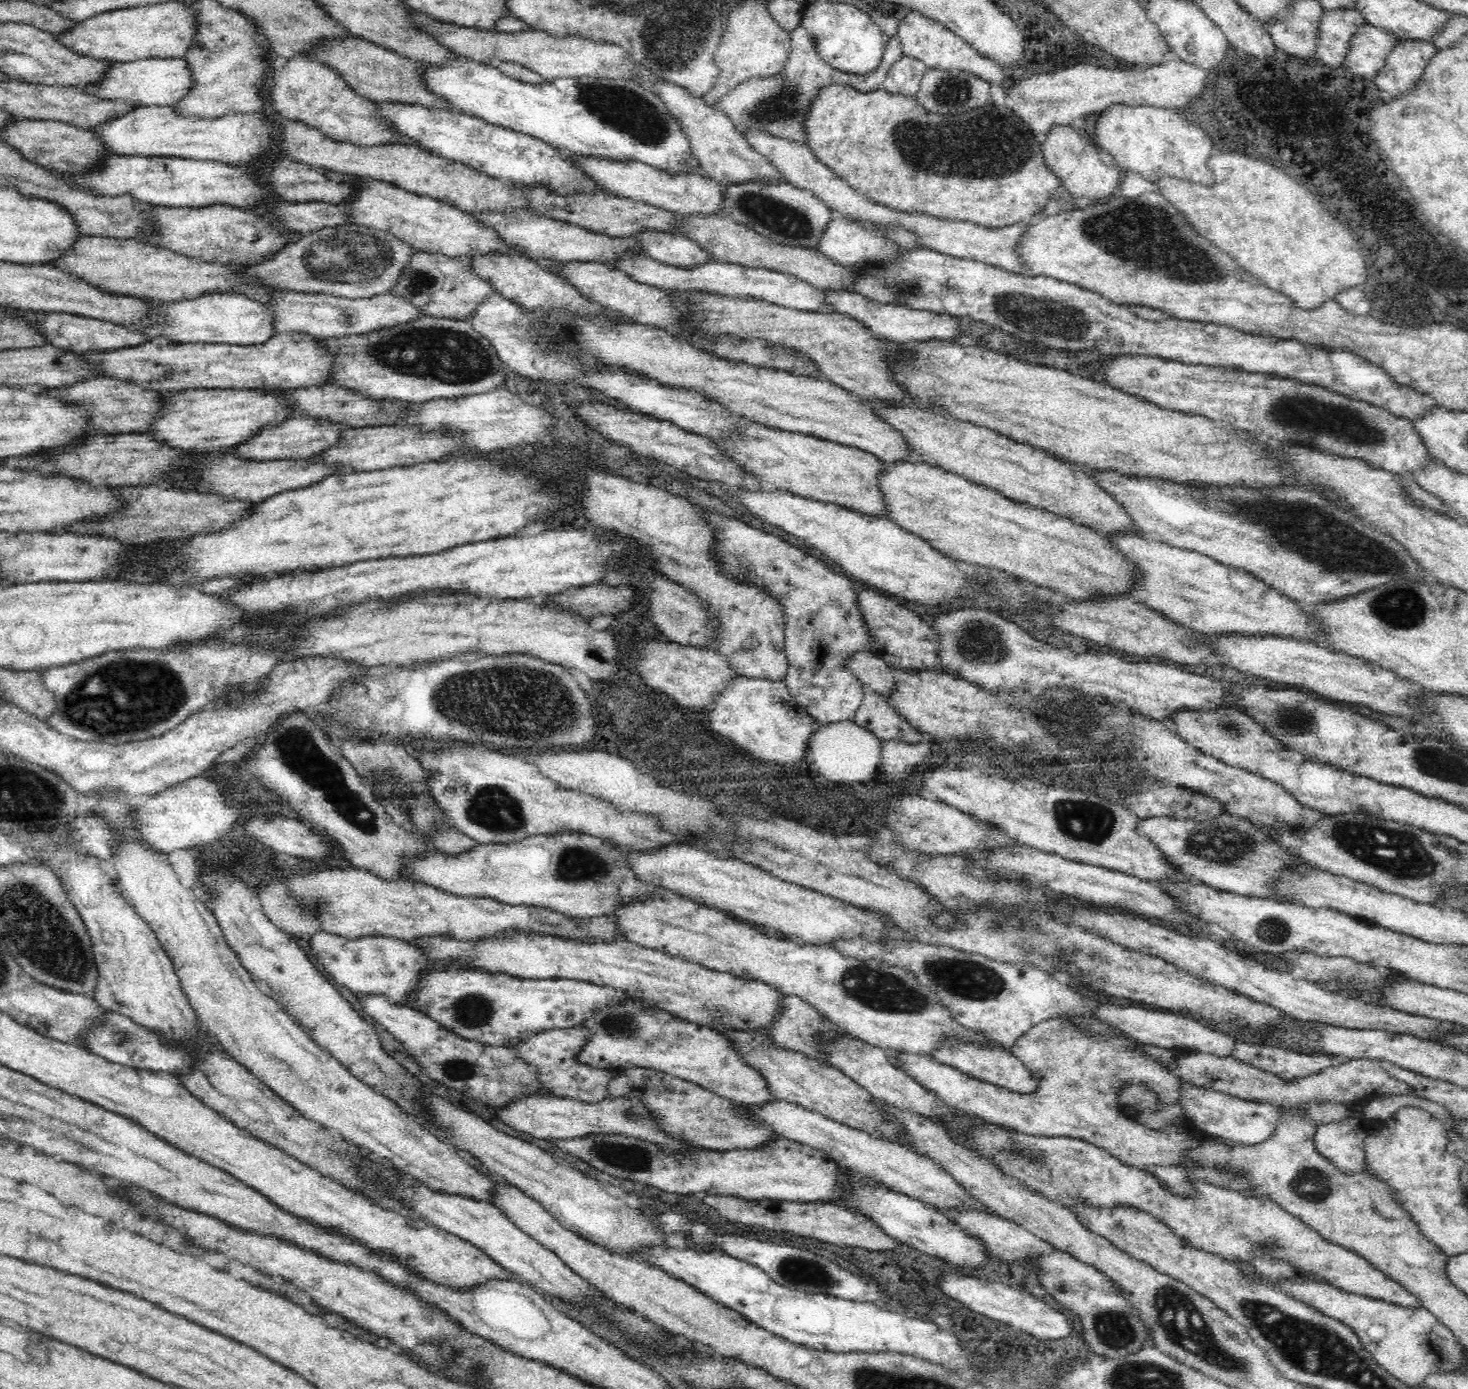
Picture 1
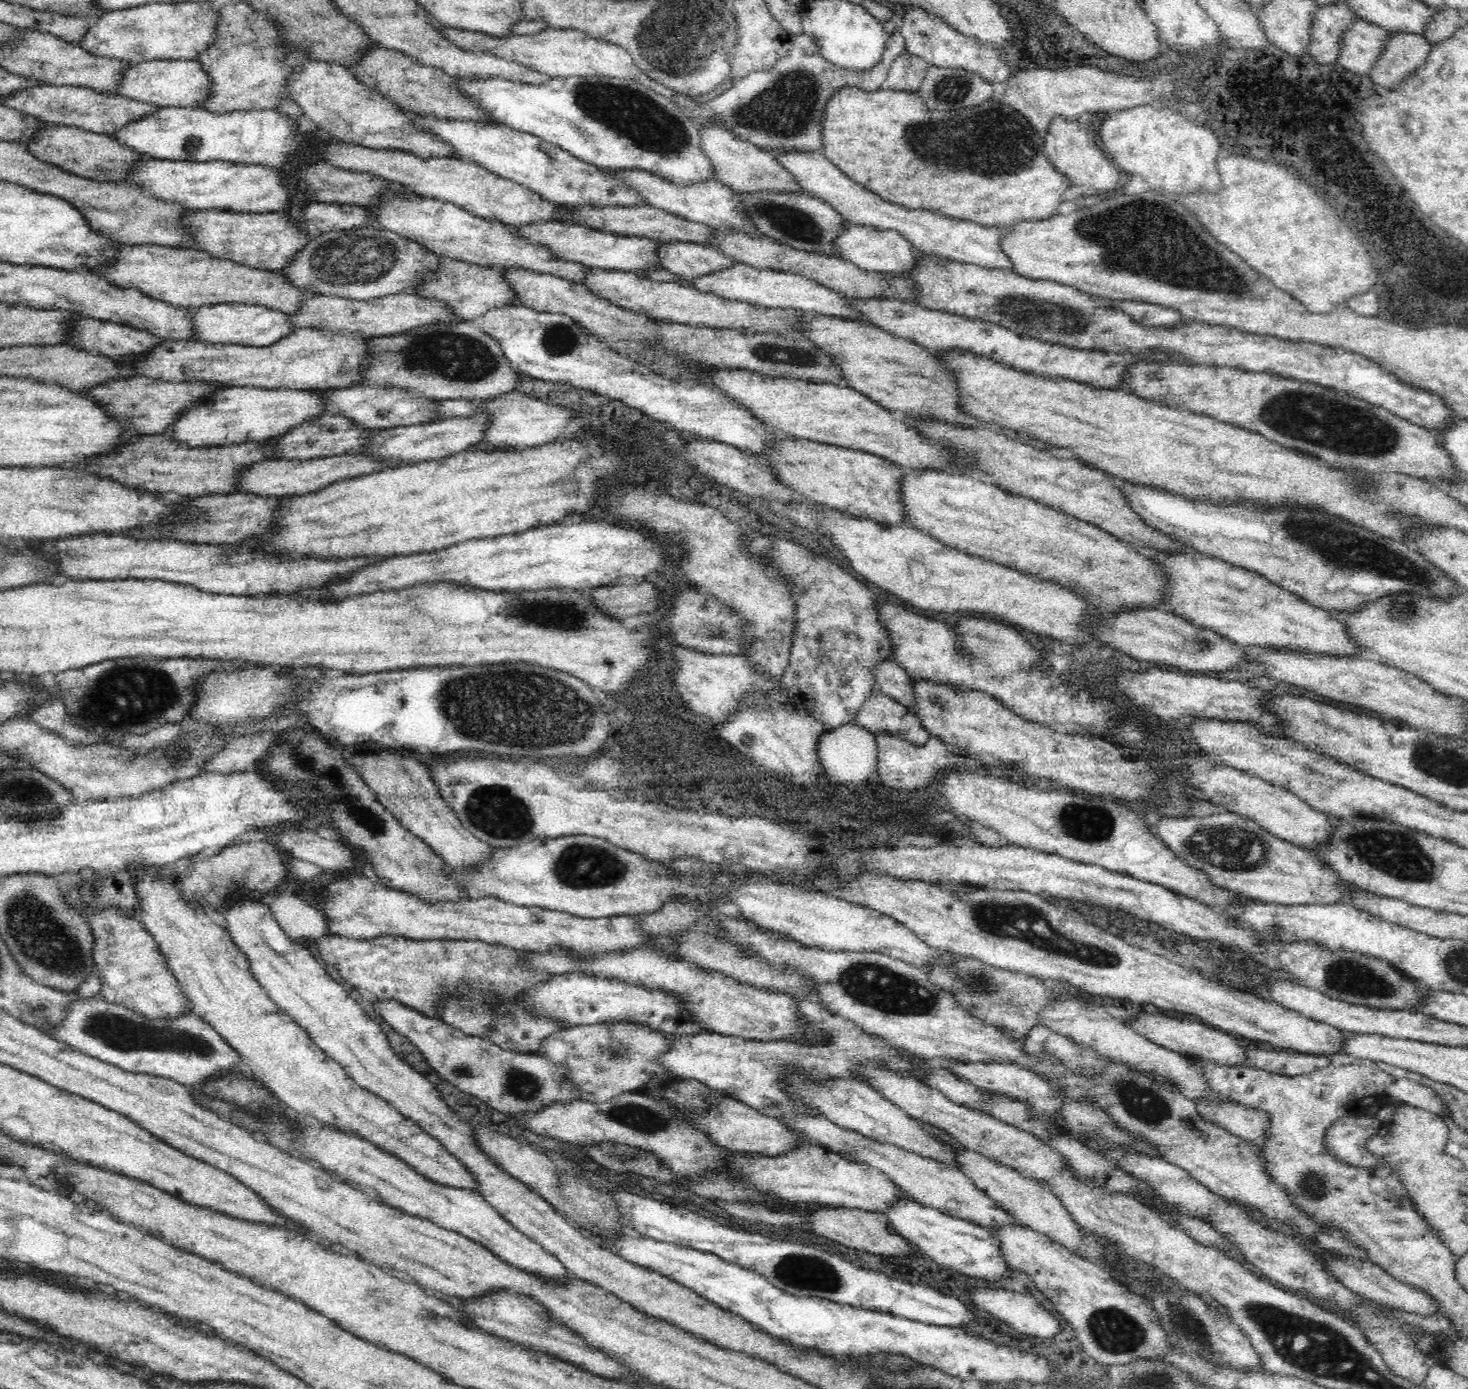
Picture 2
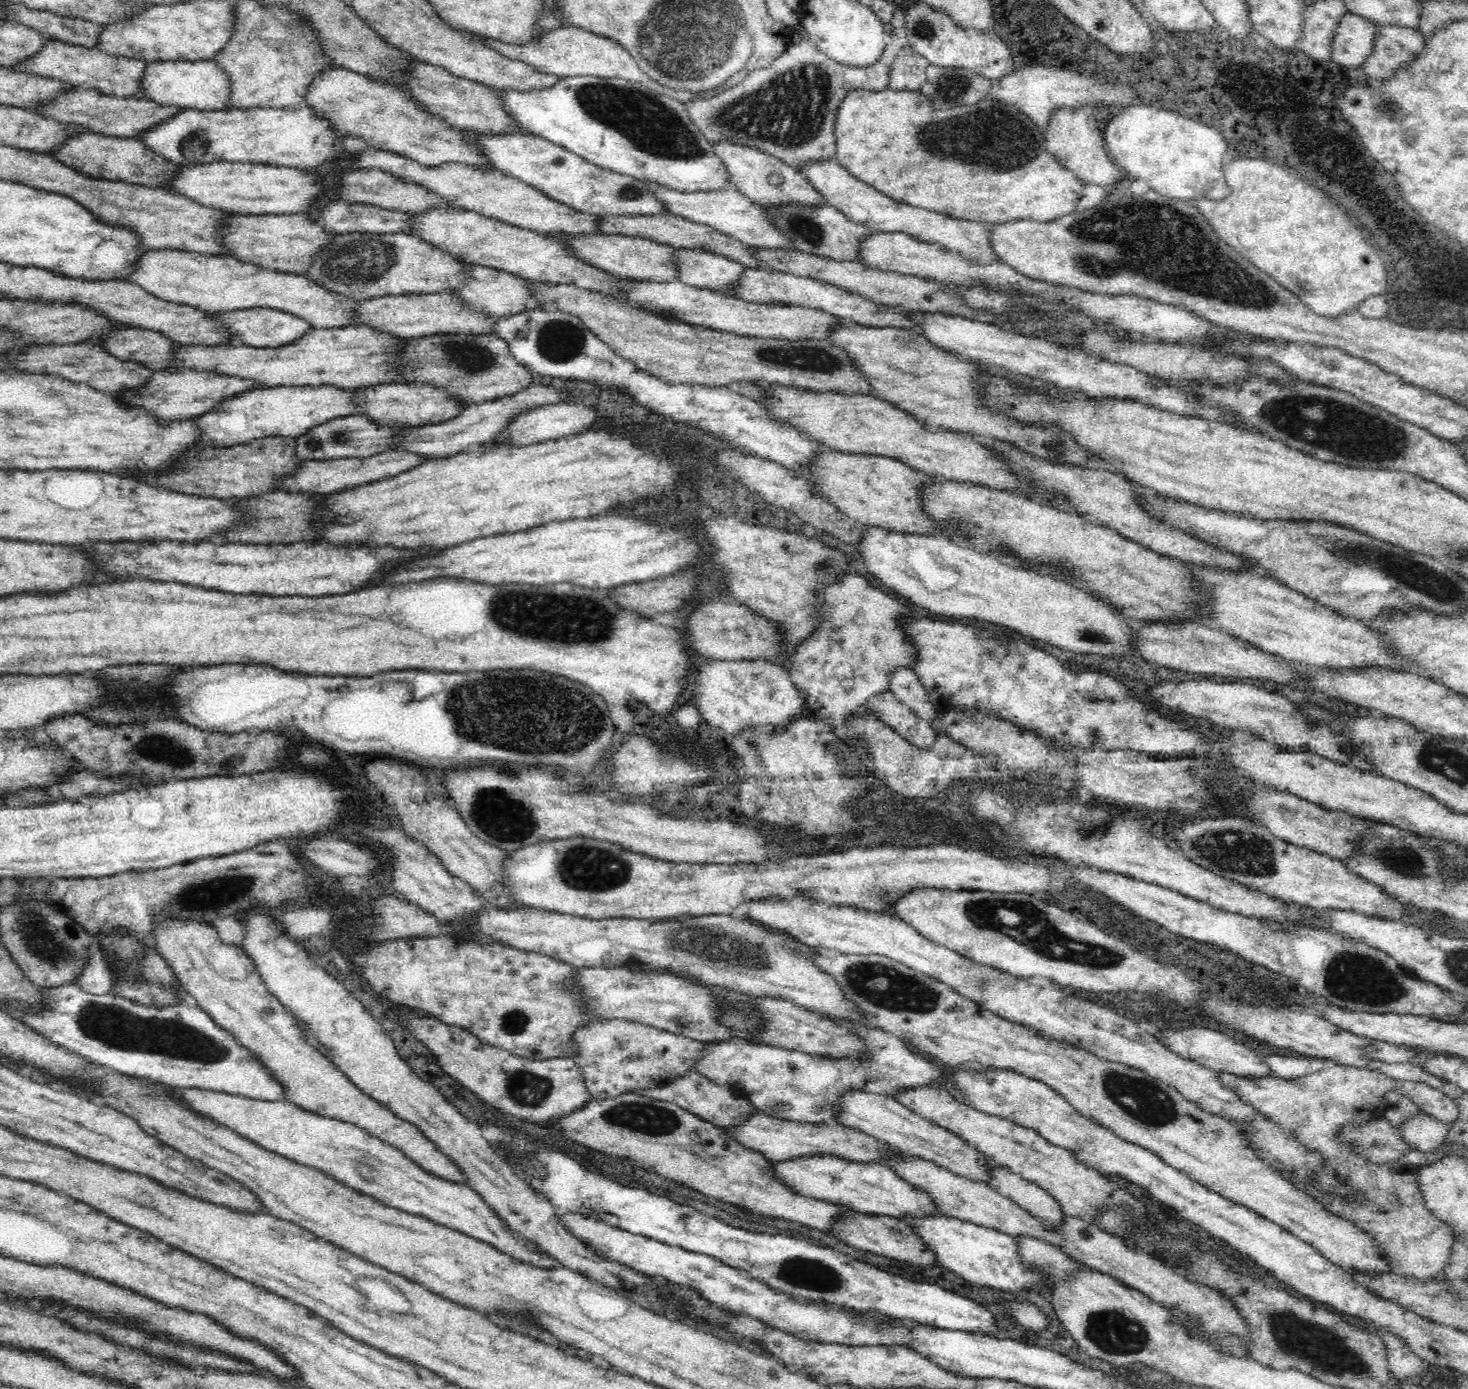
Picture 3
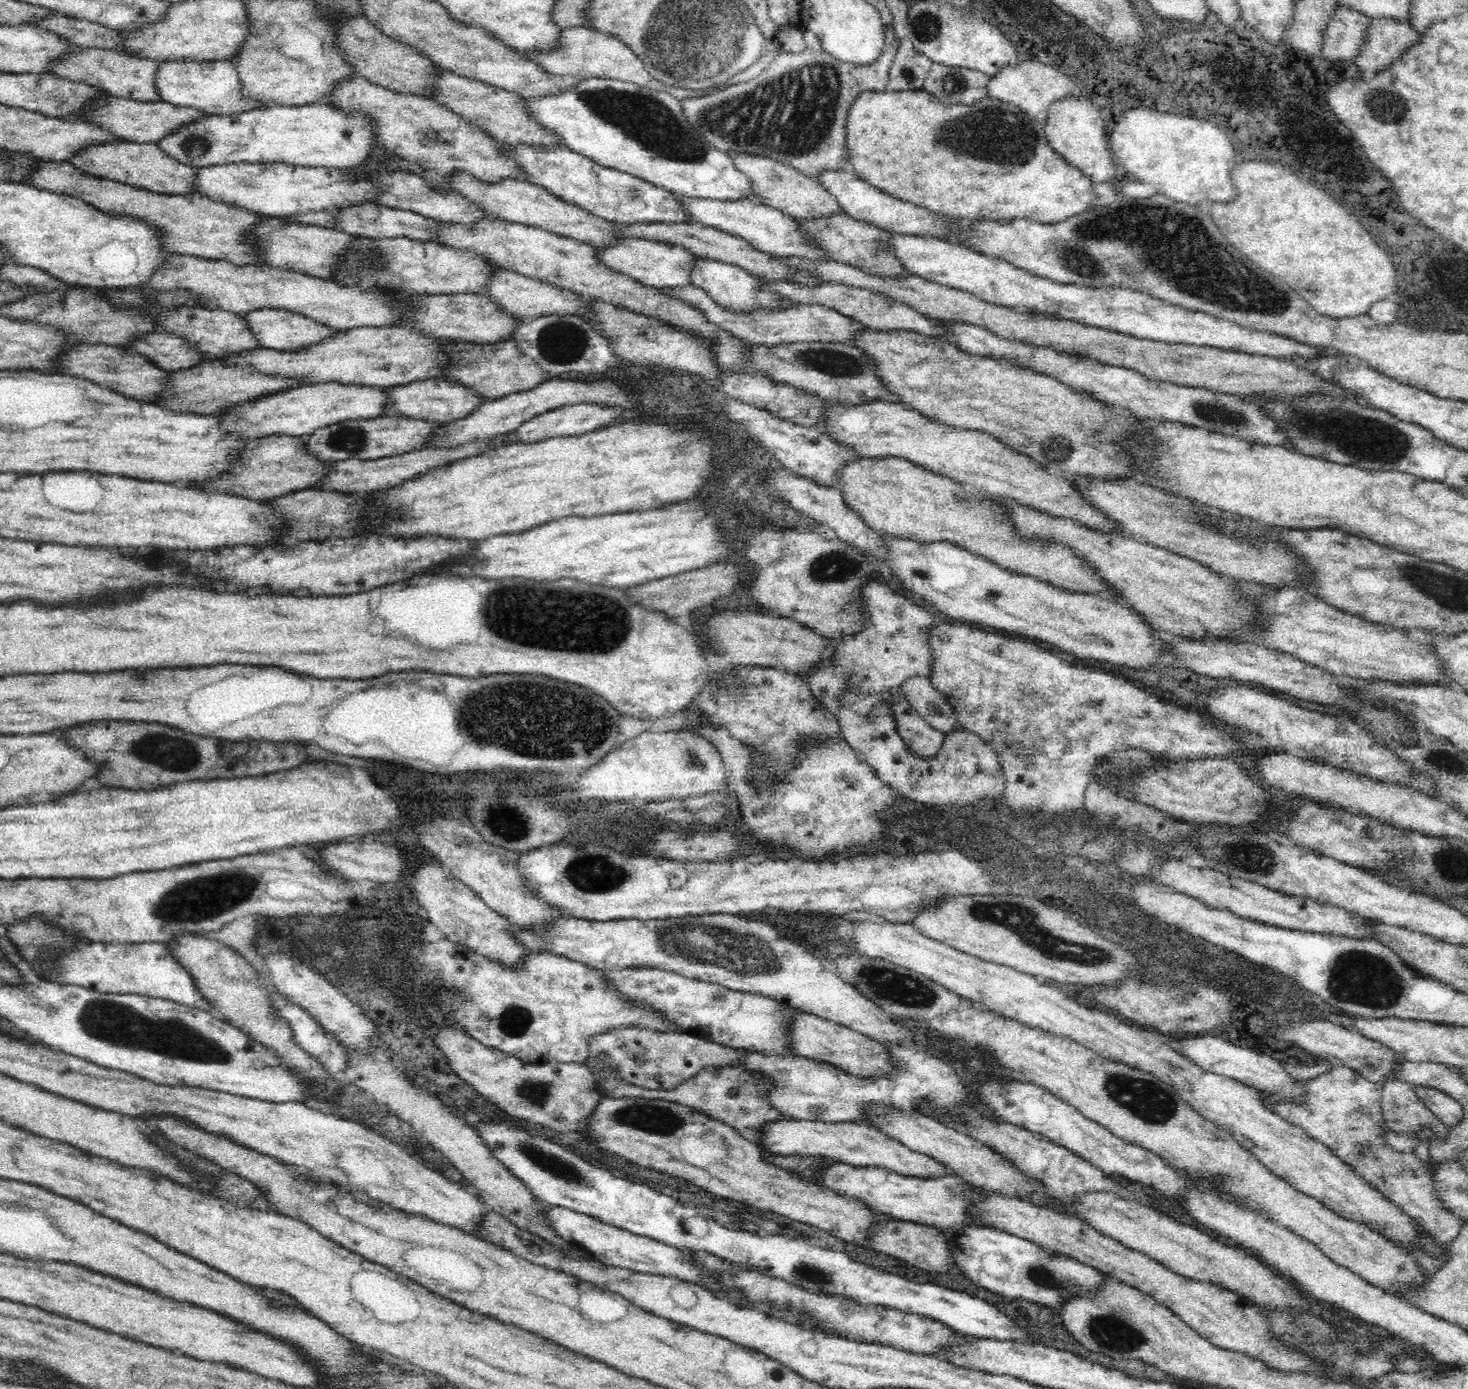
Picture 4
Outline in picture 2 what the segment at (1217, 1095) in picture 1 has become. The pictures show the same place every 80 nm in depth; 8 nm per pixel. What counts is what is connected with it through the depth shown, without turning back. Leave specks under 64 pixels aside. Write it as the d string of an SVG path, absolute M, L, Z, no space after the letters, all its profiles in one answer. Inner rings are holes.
M1230 1099L1226 1103L1194 1101L1203 1117L1217 1121L1234 1135L1242 1136L1249 1141L1266 1136L1270 1129L1270 1117L1257 1108L1242 1106Z

